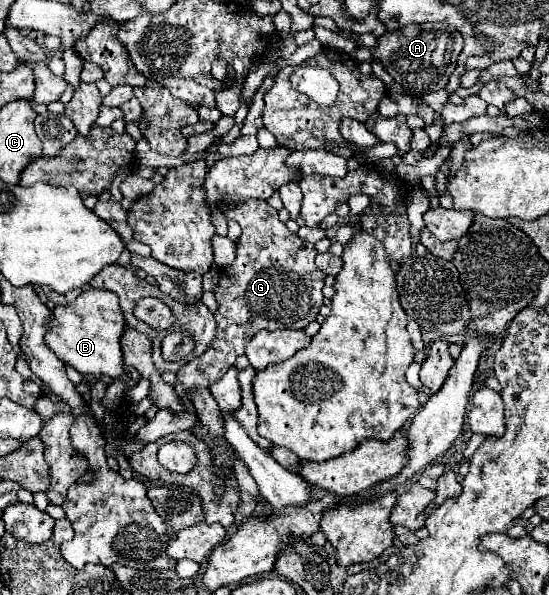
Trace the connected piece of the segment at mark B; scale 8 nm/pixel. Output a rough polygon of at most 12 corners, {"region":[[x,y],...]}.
{"region":[[117,295],[57,305],[45,343],[79,373],[119,377]]}

